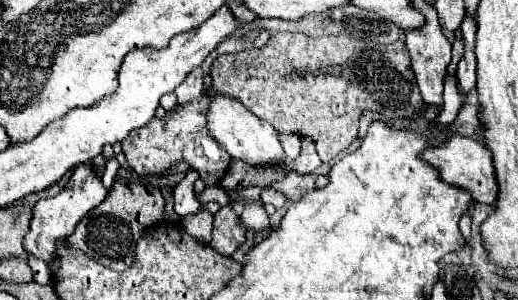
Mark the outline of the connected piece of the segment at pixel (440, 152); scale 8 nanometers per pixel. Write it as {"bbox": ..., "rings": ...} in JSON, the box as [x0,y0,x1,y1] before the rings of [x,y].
{"bbox":[422,135,498,203],"rings":[[[452,135],[448,139],[448,143],[444,143],[442,147],[434,147],[434,149],[426,149],[422,153],[422,159],[430,165],[434,165],[444,181],[450,181],[452,185],[458,185],[462,189],[468,189],[474,197],[474,201],[480,203],[496,203],[498,201],[498,179],[494,173],[494,159],[488,147],[484,147],[484,143],[480,143],[474,137],[464,137],[464,135]]]}

